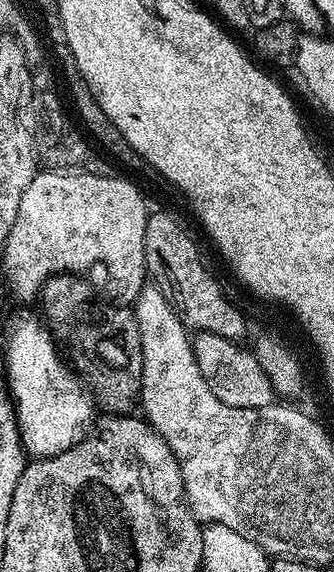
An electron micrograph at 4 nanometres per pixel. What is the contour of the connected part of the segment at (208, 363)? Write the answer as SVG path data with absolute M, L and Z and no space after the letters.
M200 330L194 335L191 350L195 354L195 363L201 376L209 384L213 396L221 400L221 404L229 404L233 408L261 408L272 405L277 395L269 384L269 376L265 376L265 368L261 368L248 347L246 350L239 345L243 344L234 338Z

